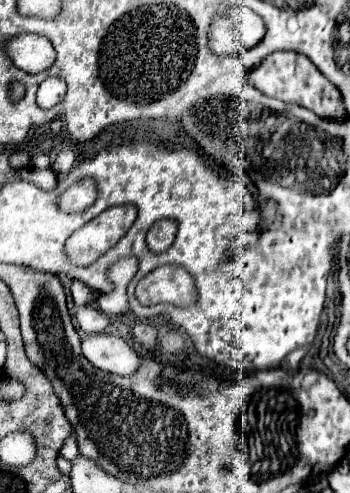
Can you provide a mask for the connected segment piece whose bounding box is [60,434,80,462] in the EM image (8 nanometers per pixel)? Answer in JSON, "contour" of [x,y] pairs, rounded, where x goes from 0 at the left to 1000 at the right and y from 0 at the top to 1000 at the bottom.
{"contour":[[[206,880],[189,897],[183,897],[183,905],[177,905],[177,917],[171,917],[189,933],[200,933],[200,937],[211,937],[217,933],[217,925],[229,921],[223,917],[223,905],[217,905],[217,884]]]}

